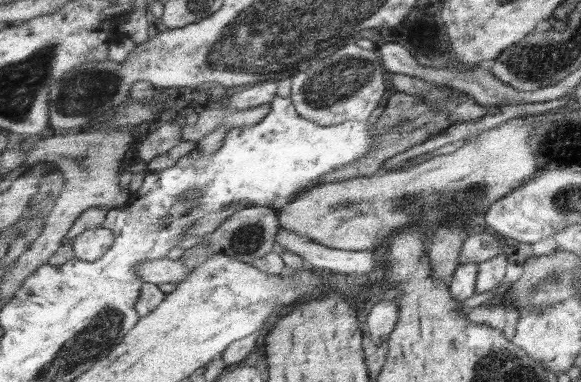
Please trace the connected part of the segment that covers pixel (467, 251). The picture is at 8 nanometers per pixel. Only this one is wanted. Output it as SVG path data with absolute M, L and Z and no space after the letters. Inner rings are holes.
M470 231L465 243L463 243L463 247L461 247L459 265L471 264L471 262L478 265L500 254L501 244L499 244L496 237L484 232Z

